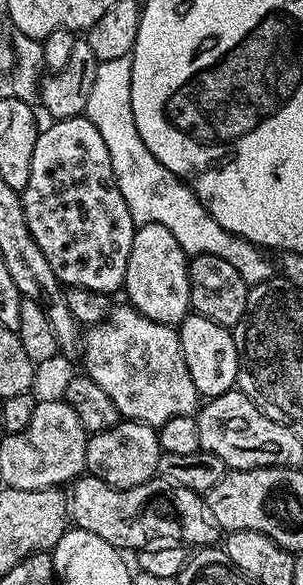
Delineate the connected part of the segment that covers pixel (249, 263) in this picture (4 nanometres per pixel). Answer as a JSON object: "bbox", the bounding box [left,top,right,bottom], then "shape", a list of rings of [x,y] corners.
{"bbox":[83,56,274,287],"shape":[[[132,56],[100,62],[83,115],[88,121],[95,123],[95,131],[103,135],[107,155],[111,155],[111,171],[119,187],[119,195],[123,195],[127,211],[131,211],[134,226],[163,223],[163,227],[167,227],[167,231],[171,231],[171,235],[179,239],[179,247],[183,247],[186,255],[219,255],[219,259],[227,259],[227,263],[231,263],[231,267],[235,267],[235,271],[239,271],[239,275],[243,275],[243,279],[251,287],[274,280],[274,262],[272,265],[258,246],[219,227],[219,223],[215,223],[205,204],[194,195],[188,184],[167,171],[167,167],[163,167],[163,163],[159,163],[159,159],[155,159],[155,155],[147,151],[147,143],[143,143],[139,127],[135,127],[135,115],[131,111],[132,66]]]}

